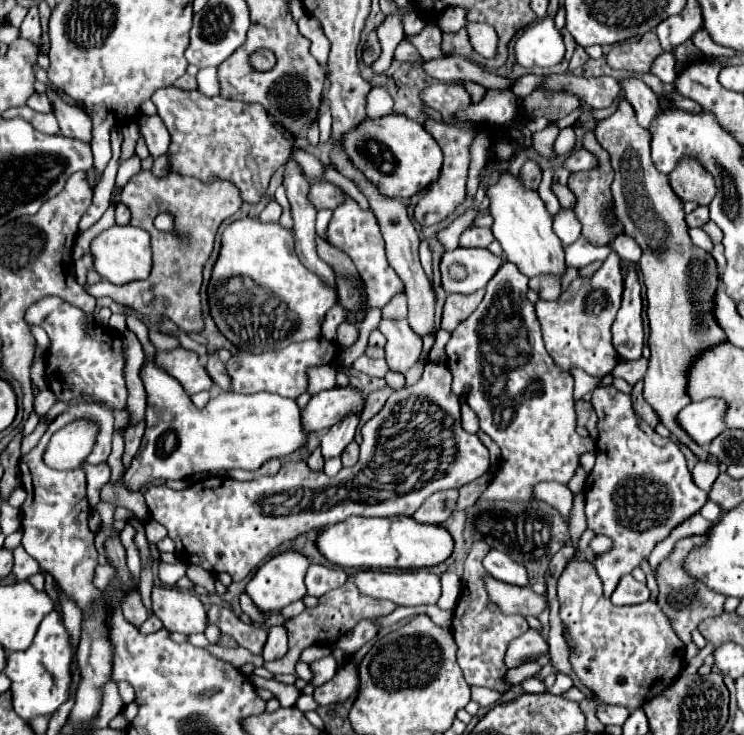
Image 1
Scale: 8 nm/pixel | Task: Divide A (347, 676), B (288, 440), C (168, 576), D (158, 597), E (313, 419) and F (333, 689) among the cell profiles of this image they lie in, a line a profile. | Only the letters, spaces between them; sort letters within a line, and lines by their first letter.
A F
B
C
D
E

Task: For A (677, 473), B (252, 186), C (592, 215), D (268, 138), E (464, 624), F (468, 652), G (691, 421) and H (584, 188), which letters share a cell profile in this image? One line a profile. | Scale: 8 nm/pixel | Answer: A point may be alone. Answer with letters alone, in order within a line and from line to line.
A
B D
C H
E F
G

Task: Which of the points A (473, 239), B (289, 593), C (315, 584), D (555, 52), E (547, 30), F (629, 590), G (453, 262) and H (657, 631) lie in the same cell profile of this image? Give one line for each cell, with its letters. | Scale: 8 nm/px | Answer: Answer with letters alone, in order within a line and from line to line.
A
B
C
D E
F
G
H

